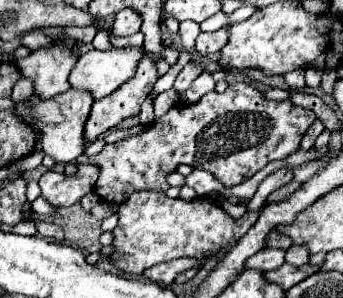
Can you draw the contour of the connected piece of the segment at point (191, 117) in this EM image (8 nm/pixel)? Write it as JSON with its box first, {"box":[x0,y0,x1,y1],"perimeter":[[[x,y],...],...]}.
{"box":[78,79,316,203],"perimeter":[[[232,79],[224,93],[210,91],[198,103],[178,103],[166,115],[154,119],[142,133],[130,135],[128,139],[120,139],[116,143],[106,145],[98,155],[88,157],[80,155],[78,163],[90,163],[100,169],[100,177],[96,181],[96,195],[108,203],[124,203],[130,193],[152,189],[152,191],[166,191],[166,177],[168,173],[176,171],[178,165],[190,165],[204,171],[214,173],[214,177],[224,187],[234,187],[250,179],[270,161],[286,159],[300,147],[300,141],[306,129],[316,121],[314,111],[298,107],[290,101],[270,101],[264,99],[264,93],[254,89],[242,79]]]}

